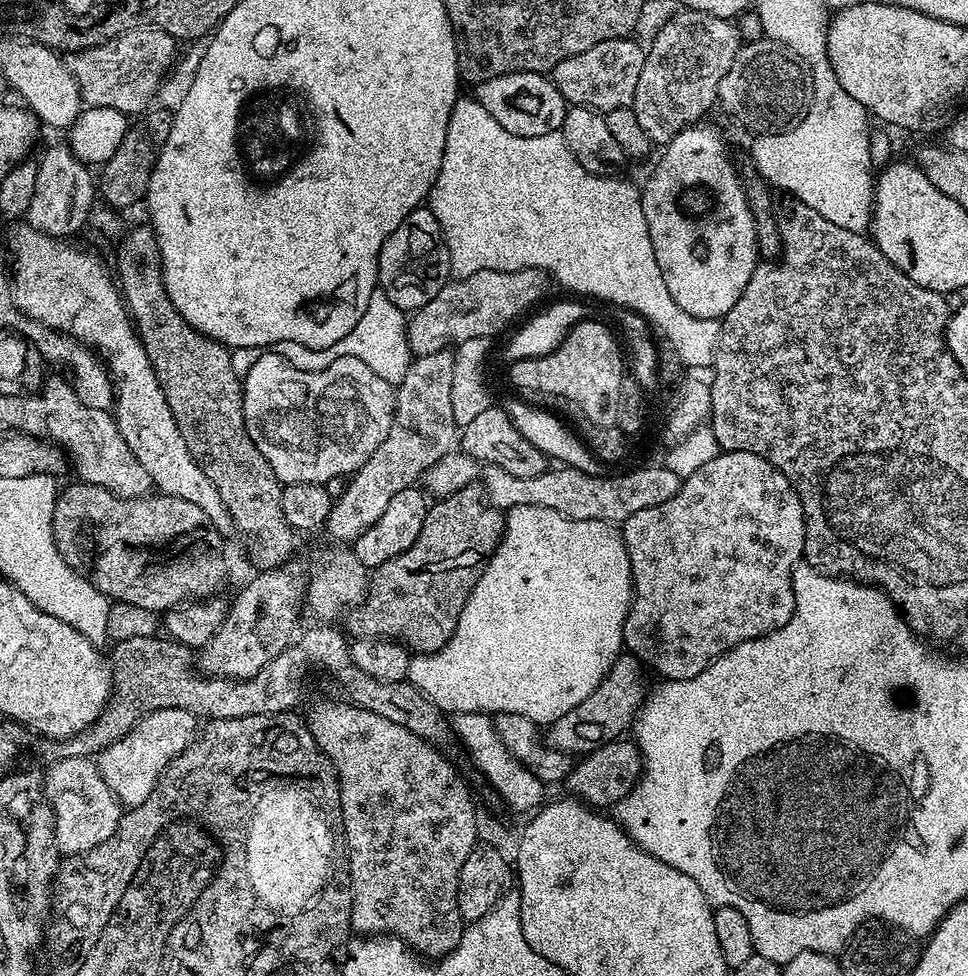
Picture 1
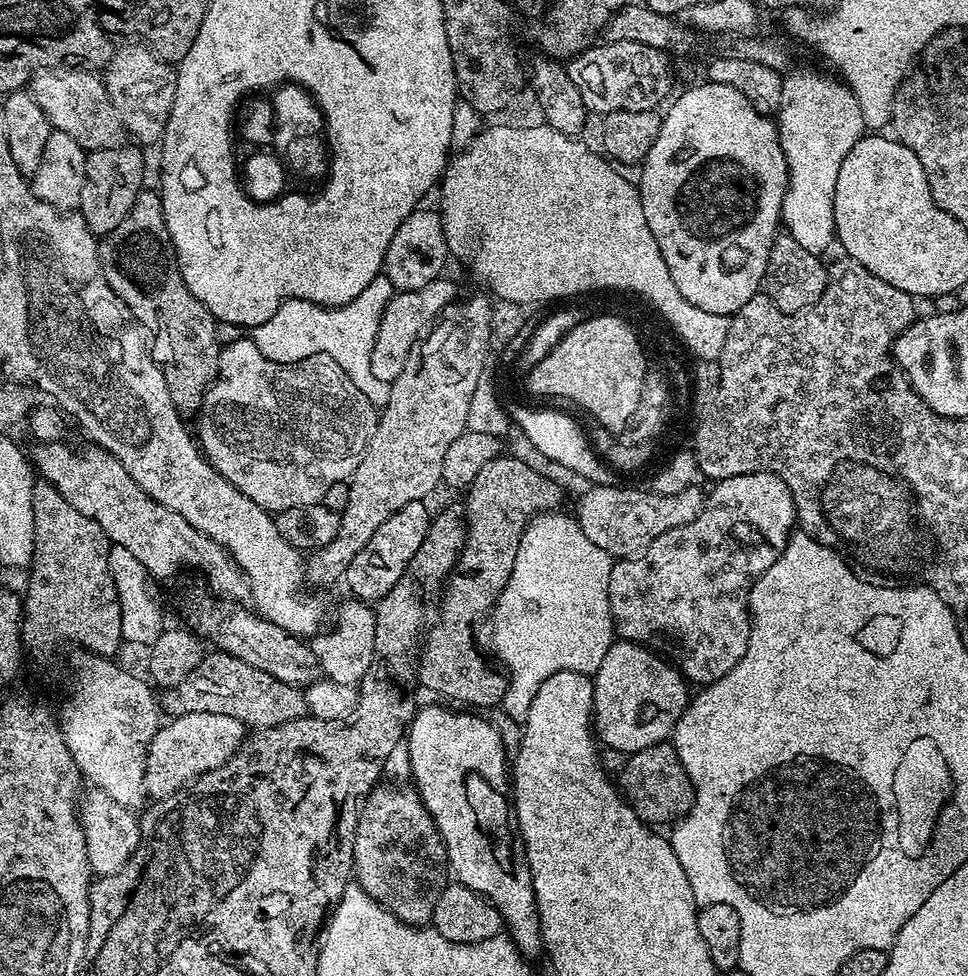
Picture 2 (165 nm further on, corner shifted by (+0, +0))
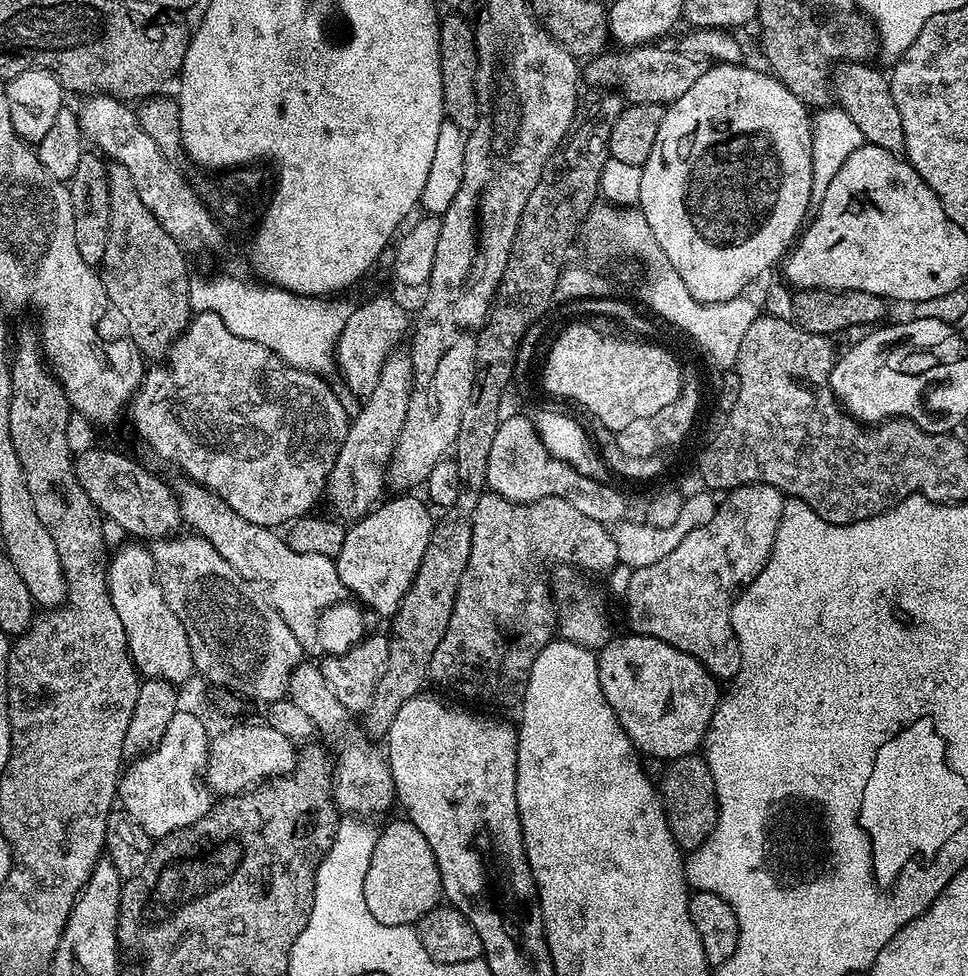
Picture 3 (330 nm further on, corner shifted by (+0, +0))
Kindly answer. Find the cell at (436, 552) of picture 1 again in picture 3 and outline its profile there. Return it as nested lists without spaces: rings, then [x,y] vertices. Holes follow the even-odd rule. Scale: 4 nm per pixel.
[[[491,490],[485,491],[478,498],[478,506],[472,512],[472,541],[470,542],[470,558],[466,562],[466,570],[464,571],[462,578],[460,579],[458,594],[456,595],[456,601],[454,602],[454,610],[450,614],[450,622],[446,626],[446,634],[442,634],[442,642],[438,642],[438,650],[434,650],[434,658],[430,658],[430,670],[428,671],[428,675],[430,677],[431,683],[434,682],[436,684],[441,684],[442,687],[449,688],[450,691],[457,692],[458,695],[465,696],[465,698],[468,700],[477,700],[477,702],[480,704],[493,704],[493,706],[496,708],[513,707],[512,709],[515,709],[517,706],[523,704],[524,695],[526,694],[526,686],[530,682],[530,670],[534,666],[534,662],[538,658],[538,654],[542,654],[542,650],[548,645],[551,640],[553,640],[558,632],[558,609],[552,599],[552,589],[550,587],[549,581],[546,579],[546,572],[544,576],[544,567],[546,567],[547,564],[552,563],[555,563],[554,565],[556,566],[571,566],[584,574],[593,574],[592,572],[608,572],[612,567],[617,567],[618,546],[614,542],[614,538],[612,537],[609,525],[598,522],[594,518],[586,518],[586,514],[582,514],[582,510],[577,510],[575,506],[570,506],[570,502],[566,502],[566,498],[554,498],[553,496],[551,496],[550,498],[535,500],[534,502],[530,502],[529,504],[515,504],[514,502],[510,502],[506,498],[497,496],[496,493]]]

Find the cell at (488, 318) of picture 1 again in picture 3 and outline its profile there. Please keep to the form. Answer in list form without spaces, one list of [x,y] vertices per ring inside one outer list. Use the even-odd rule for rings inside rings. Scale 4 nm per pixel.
[[[378,296],[374,300],[368,300],[361,308],[353,307],[350,318],[346,318],[346,326],[342,326],[342,332],[336,343],[334,364],[338,372],[340,368],[340,376],[344,379],[345,386],[354,395],[365,398],[371,394],[378,383],[383,364],[399,345],[396,343],[403,338],[404,331],[406,336],[409,328],[410,316],[408,320],[407,310],[388,296]]]

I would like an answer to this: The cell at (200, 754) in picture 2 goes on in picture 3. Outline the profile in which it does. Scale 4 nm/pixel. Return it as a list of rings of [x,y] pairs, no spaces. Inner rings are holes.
[[[265,722],[240,724],[211,741],[208,765],[202,776],[217,797],[239,796],[277,776],[289,775],[294,770],[297,755],[294,741]]]

